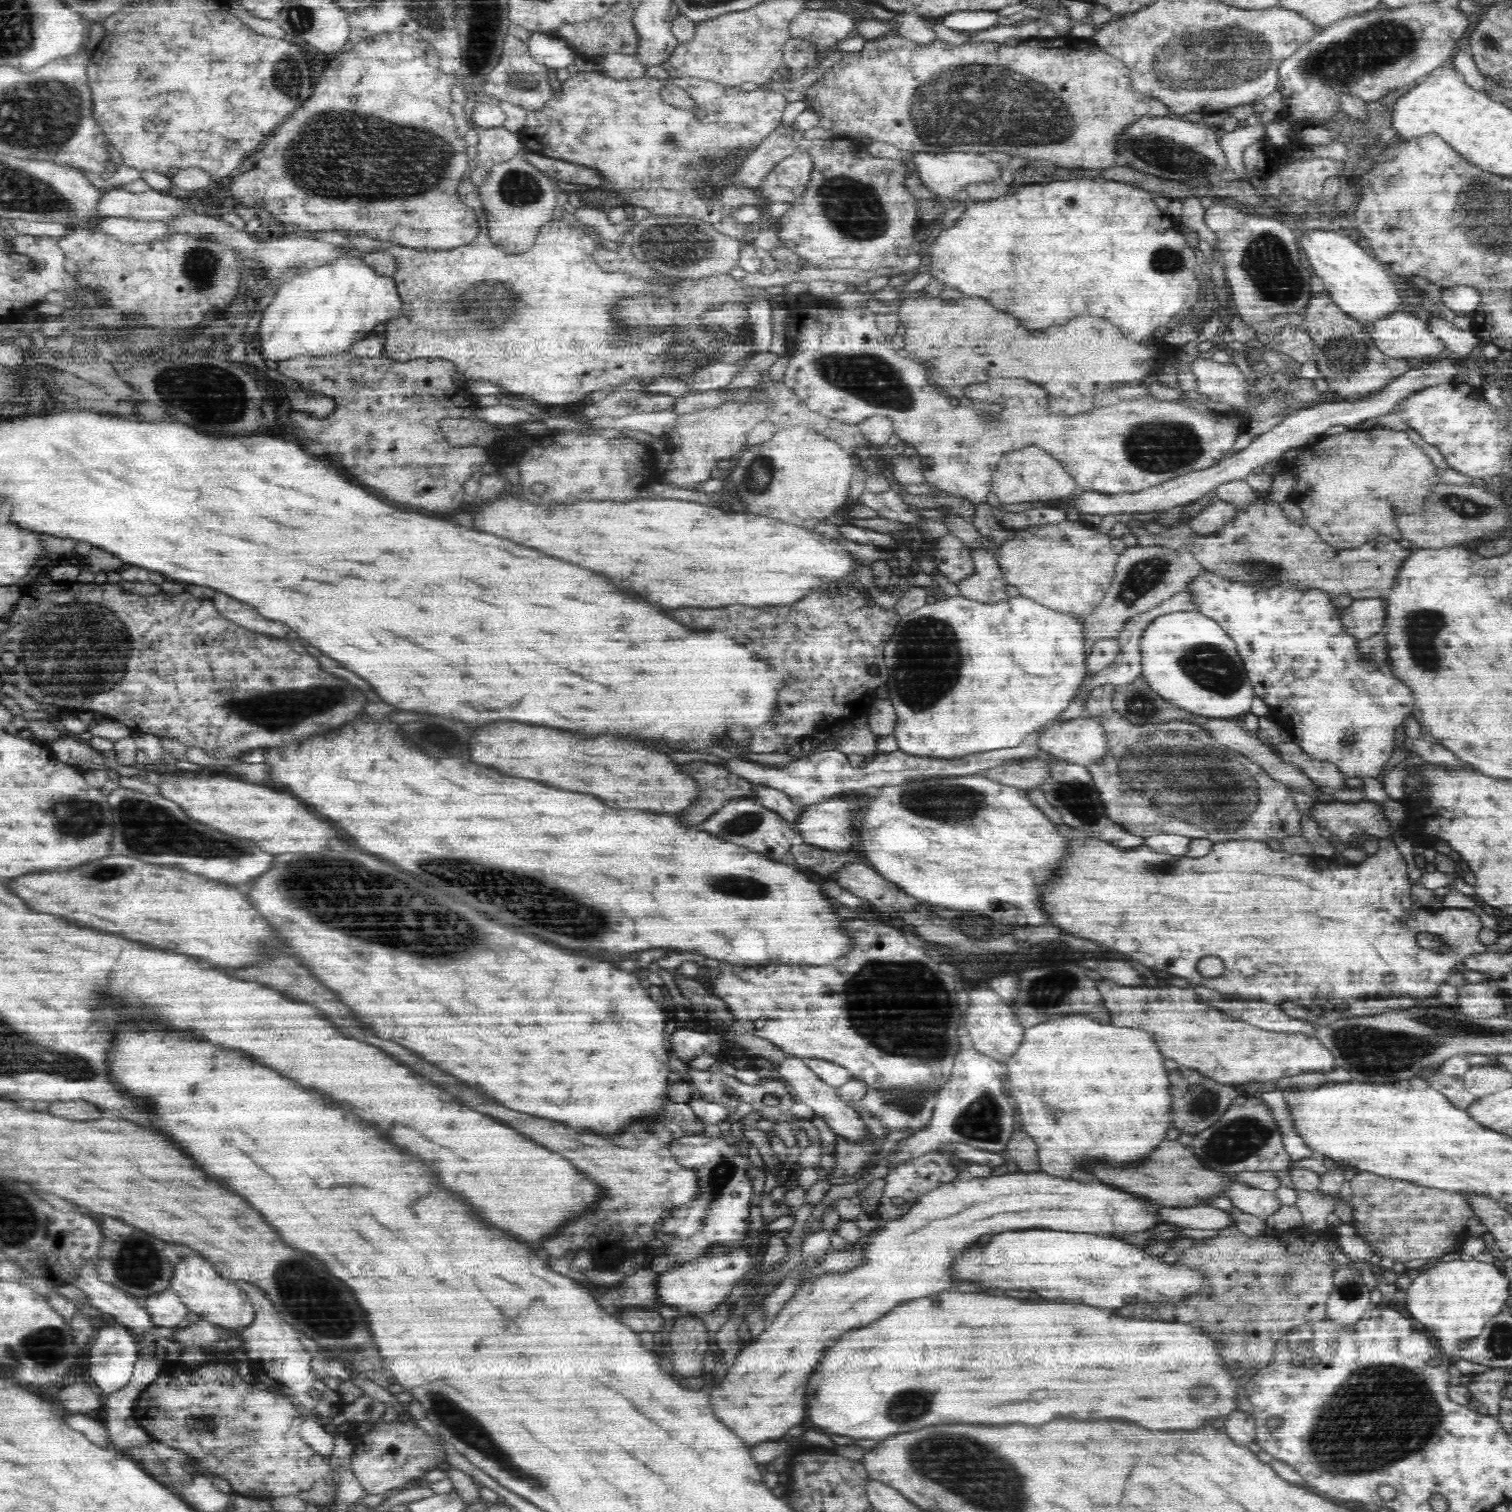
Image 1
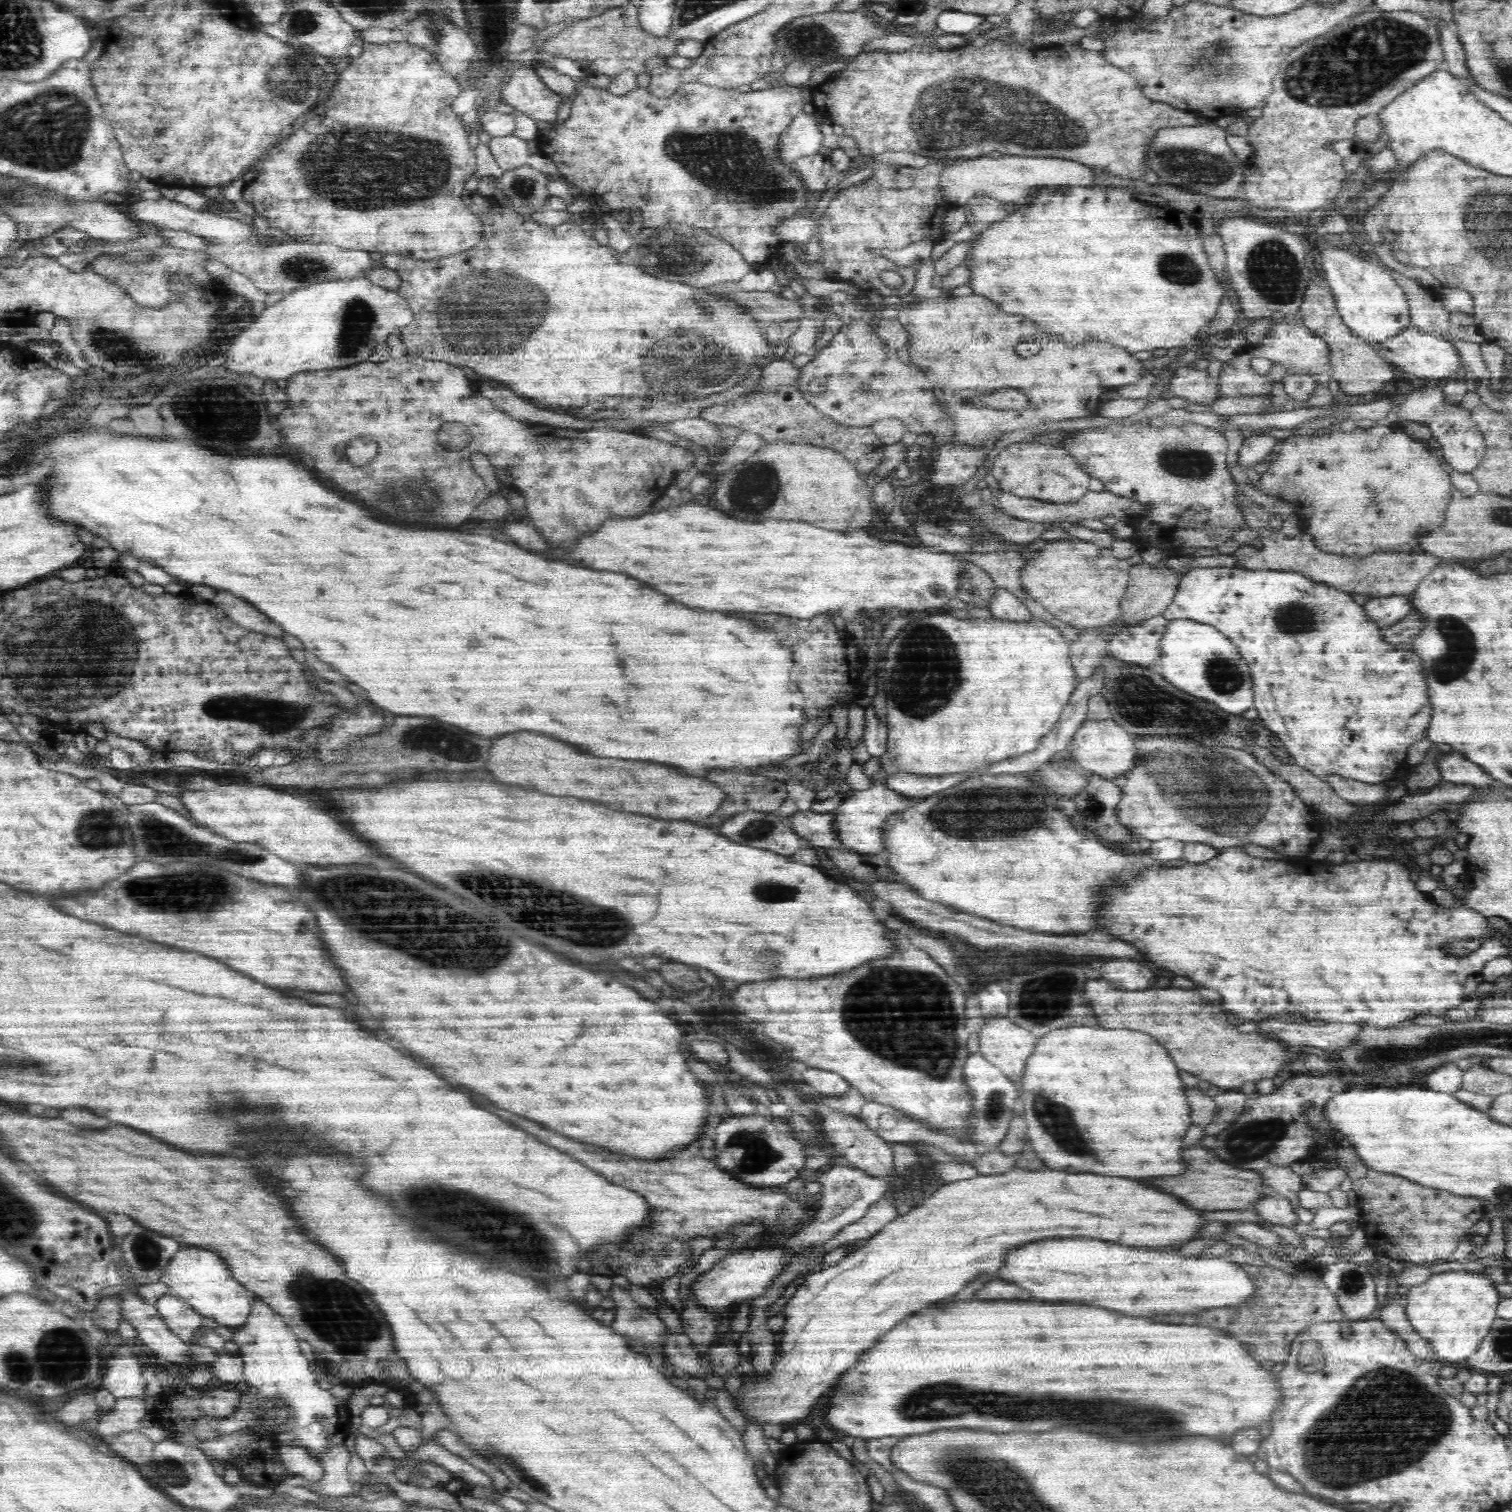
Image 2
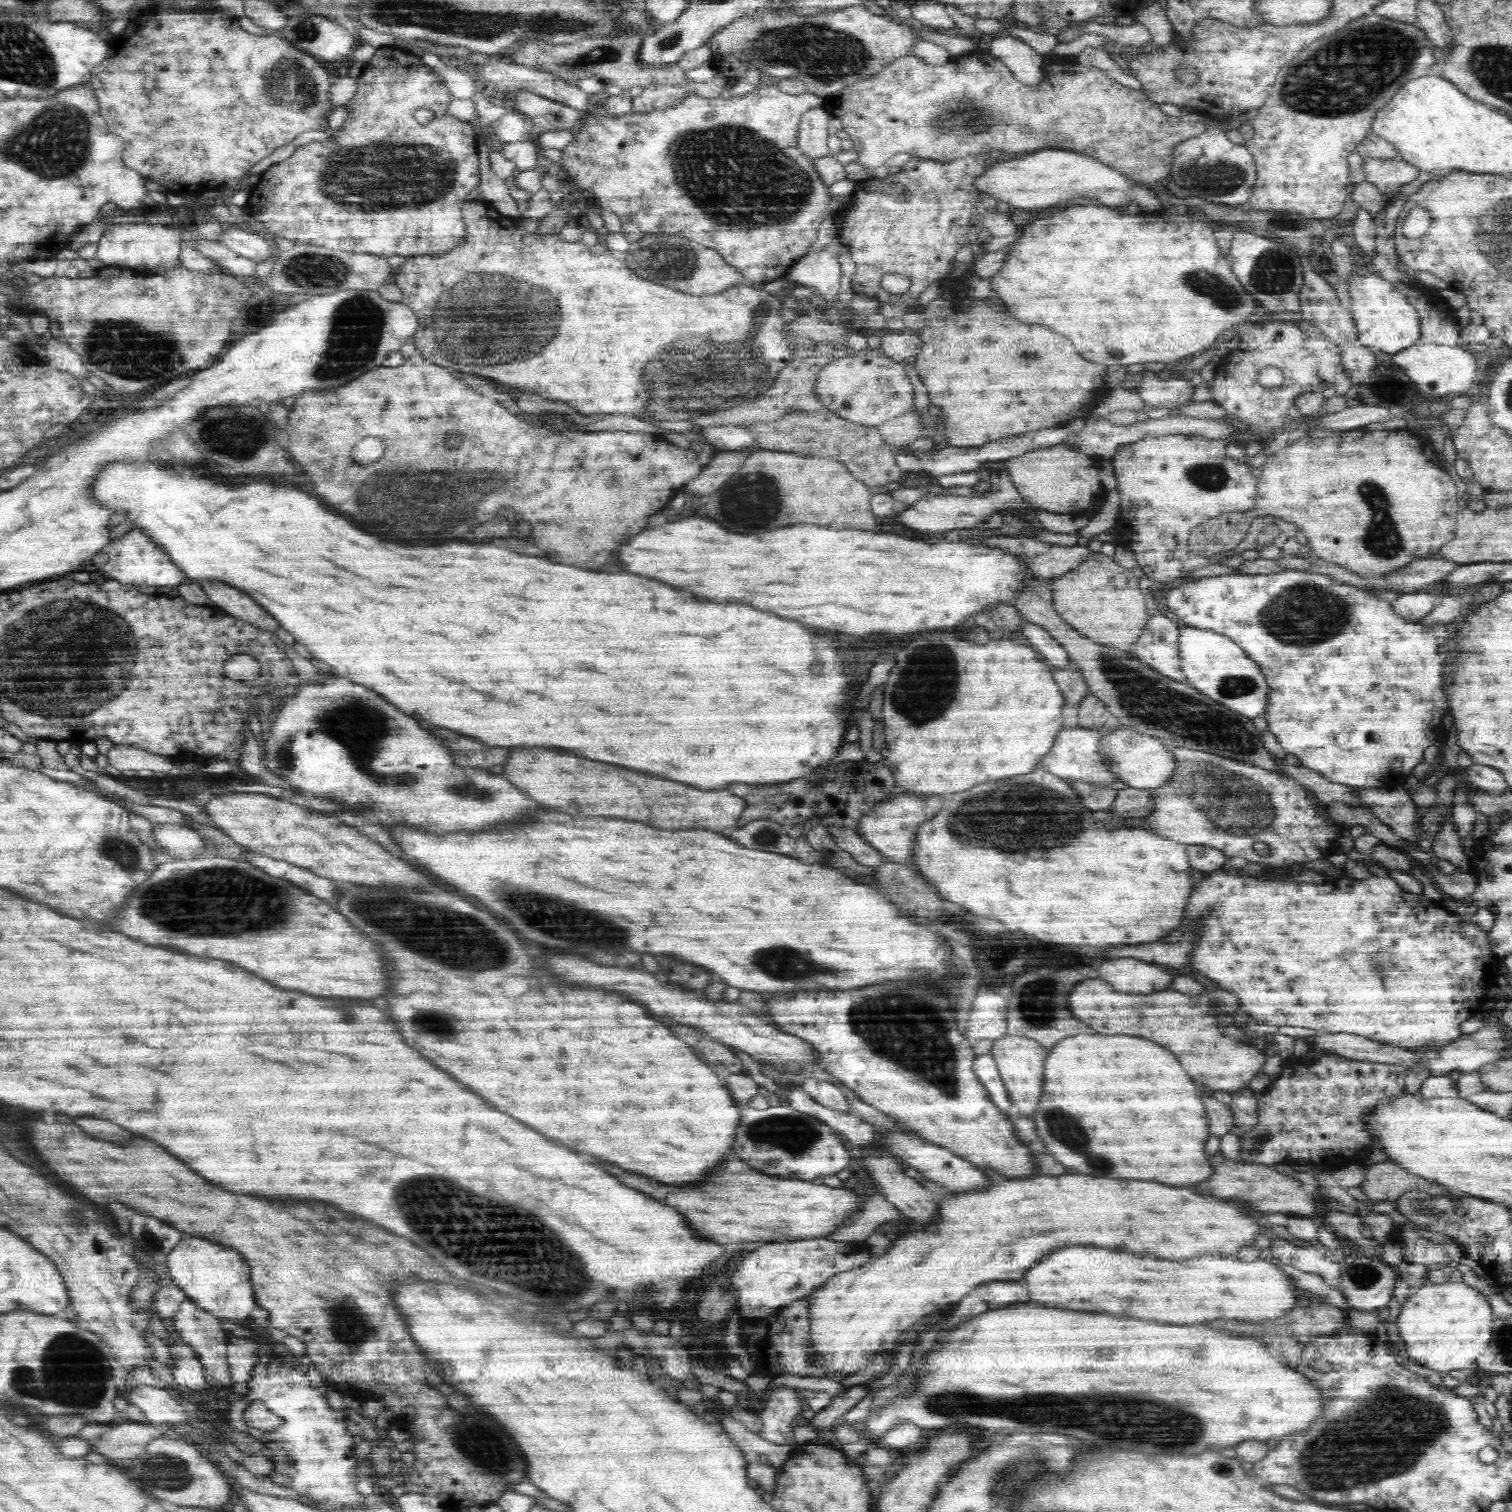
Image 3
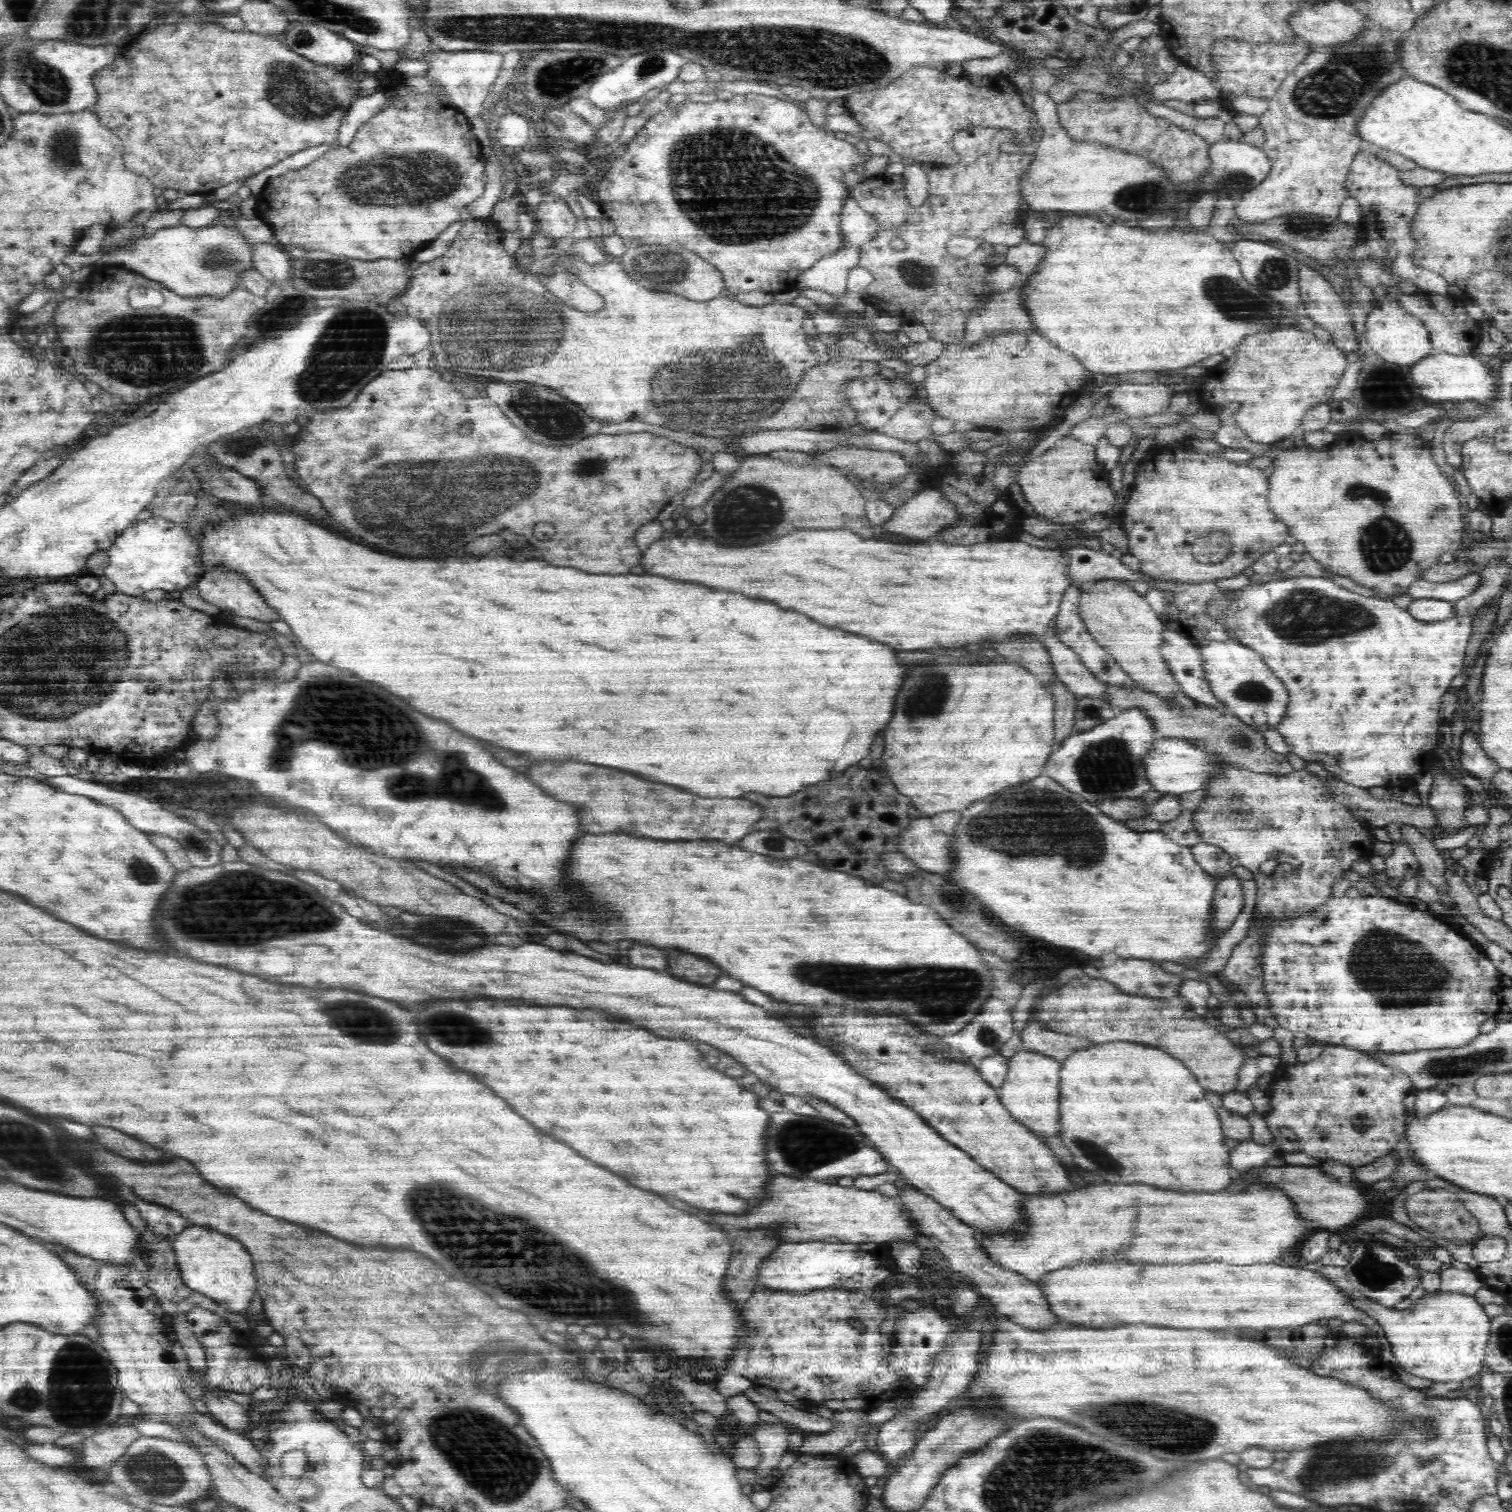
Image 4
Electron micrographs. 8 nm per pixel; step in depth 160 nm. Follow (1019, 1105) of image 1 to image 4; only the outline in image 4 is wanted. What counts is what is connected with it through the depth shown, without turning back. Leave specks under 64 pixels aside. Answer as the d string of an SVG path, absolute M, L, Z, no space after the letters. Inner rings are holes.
M1108 1042L1074 1050L1060 1062L1058 1070L1059 1098L1056 1102L1058 1130L1064 1148L1072 1154L1073 1166L1098 1172L1100 1160L1114 1160L1114 1150L1124 1154L1120 1172L1100 1172L1108 1182L1128 1184L1144 1182L1172 1190L1206 1190L1214 1192L1231 1182L1227 1148L1222 1144L1222 1129L1214 1106L1206 1100L1207 1092L1194 1074L1174 1056L1144 1044Z

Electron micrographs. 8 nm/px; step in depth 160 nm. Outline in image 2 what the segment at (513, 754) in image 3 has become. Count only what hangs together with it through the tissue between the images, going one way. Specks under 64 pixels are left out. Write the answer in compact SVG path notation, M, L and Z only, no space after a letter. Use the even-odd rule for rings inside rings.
M510 732L492 740L486 768L508 784L522 784L552 792L554 796L578 796L610 804L616 810L640 812L656 818L692 820L710 816L722 800L722 790L698 776L686 776L678 766L650 760L598 758L578 752L572 744L554 740L542 732Z

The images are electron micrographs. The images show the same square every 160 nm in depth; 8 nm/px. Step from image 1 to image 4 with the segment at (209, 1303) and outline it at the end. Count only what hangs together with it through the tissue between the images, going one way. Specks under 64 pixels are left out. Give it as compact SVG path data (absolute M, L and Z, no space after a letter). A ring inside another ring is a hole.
M190 1228L173 1238L171 1247L184 1286L208 1297L231 1313L245 1314L256 1294L257 1280L253 1262L242 1243L216 1232L204 1234L198 1228Z

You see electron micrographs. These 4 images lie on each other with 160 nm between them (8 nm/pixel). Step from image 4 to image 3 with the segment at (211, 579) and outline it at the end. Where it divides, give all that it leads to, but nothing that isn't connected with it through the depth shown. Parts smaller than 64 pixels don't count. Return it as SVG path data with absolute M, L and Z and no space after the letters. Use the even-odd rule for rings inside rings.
M198 582L198 584L212 598L213 606L224 610L227 615L242 619L260 630L276 632L280 628L278 620L268 616L246 594L234 590L226 584L208 584L208 582Z

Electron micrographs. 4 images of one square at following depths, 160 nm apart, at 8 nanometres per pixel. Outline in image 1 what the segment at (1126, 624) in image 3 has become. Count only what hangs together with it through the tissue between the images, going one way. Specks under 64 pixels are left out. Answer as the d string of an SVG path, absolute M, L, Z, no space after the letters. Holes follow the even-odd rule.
M1067 519L1059 524L1034 524L1013 531L1014 535L1008 540L1012 542L1010 552L995 556L1007 585L1016 586L1019 594L1048 608L1074 613L1082 618L1098 606L1114 577L1114 564L1119 556L1112 549L1107 533ZM1012 550L1020 550L1020 554Z

